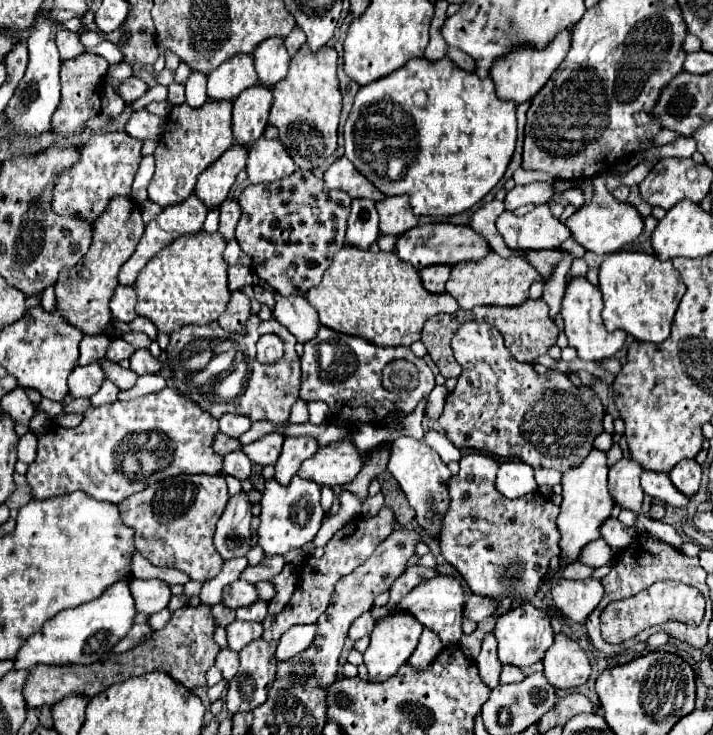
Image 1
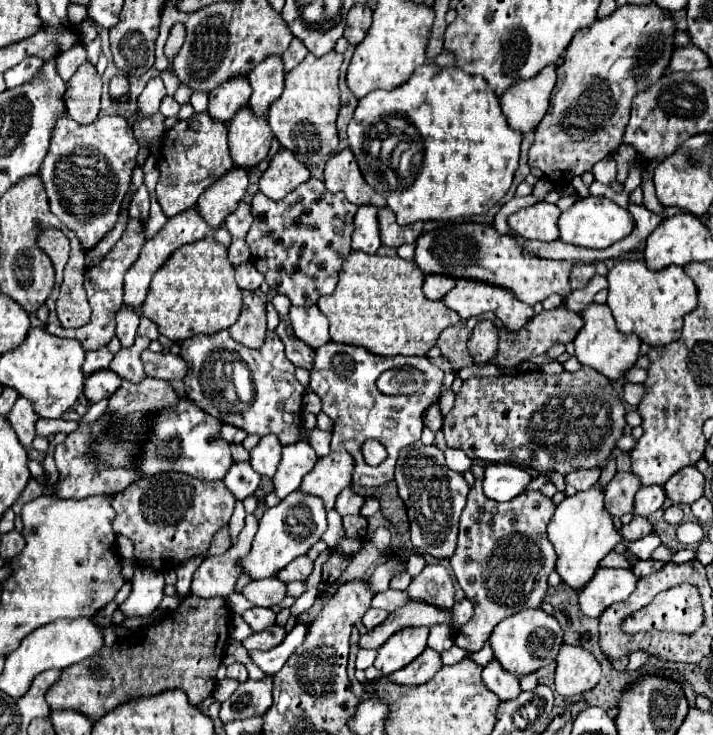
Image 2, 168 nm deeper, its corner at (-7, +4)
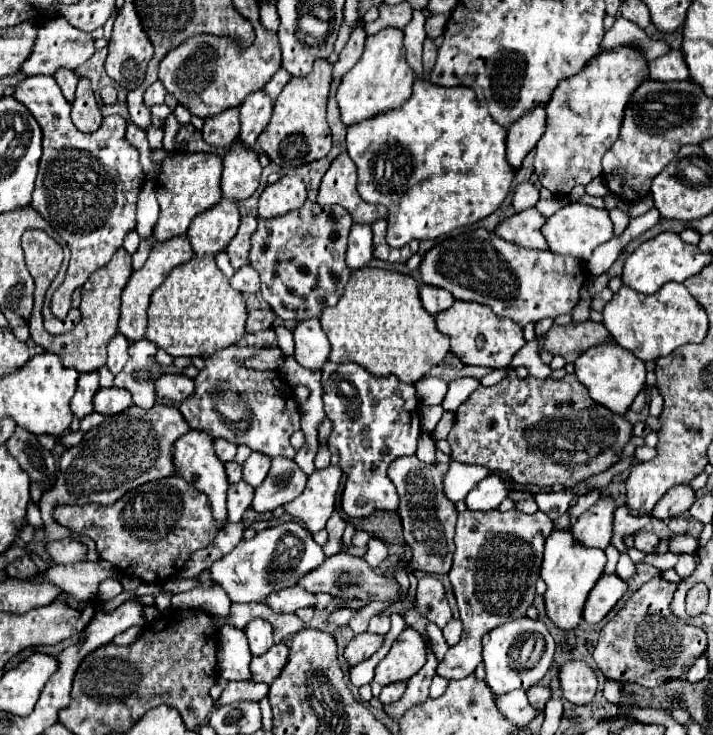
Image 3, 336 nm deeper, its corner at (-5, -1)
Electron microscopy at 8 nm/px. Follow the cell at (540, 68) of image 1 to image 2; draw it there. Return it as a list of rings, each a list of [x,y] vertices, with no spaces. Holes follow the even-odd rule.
[[[556,64],[544,68],[536,80],[528,80],[506,92],[500,102],[504,102],[502,110],[508,118],[508,126],[516,132],[534,132],[544,114],[550,108],[552,88],[556,84]]]

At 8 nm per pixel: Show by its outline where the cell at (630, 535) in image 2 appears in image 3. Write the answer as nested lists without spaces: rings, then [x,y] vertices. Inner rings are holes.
[[[640,531],[634,535],[634,547],[638,551],[644,551],[644,553],[650,553],[658,547],[660,539],[654,535],[654,533],[648,533],[648,531]]]

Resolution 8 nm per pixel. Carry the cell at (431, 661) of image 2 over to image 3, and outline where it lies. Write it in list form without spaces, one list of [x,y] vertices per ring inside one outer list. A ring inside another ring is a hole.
[[[398,681],[398,685],[386,685],[386,687],[382,687],[382,693],[378,695],[378,699],[384,705],[388,705],[388,703],[398,701],[404,691],[406,691],[406,681]]]

